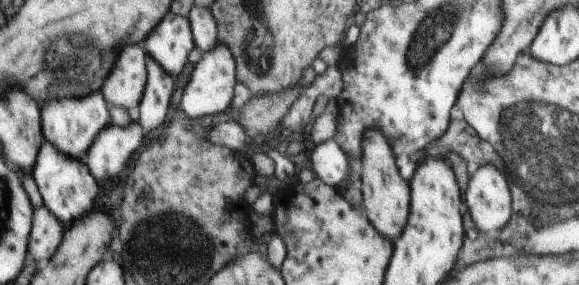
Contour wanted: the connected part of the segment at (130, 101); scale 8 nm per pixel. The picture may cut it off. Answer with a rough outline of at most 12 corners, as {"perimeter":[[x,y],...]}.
{"perimeter":[[123,47],[103,86],[134,114],[147,89],[147,51]]}

